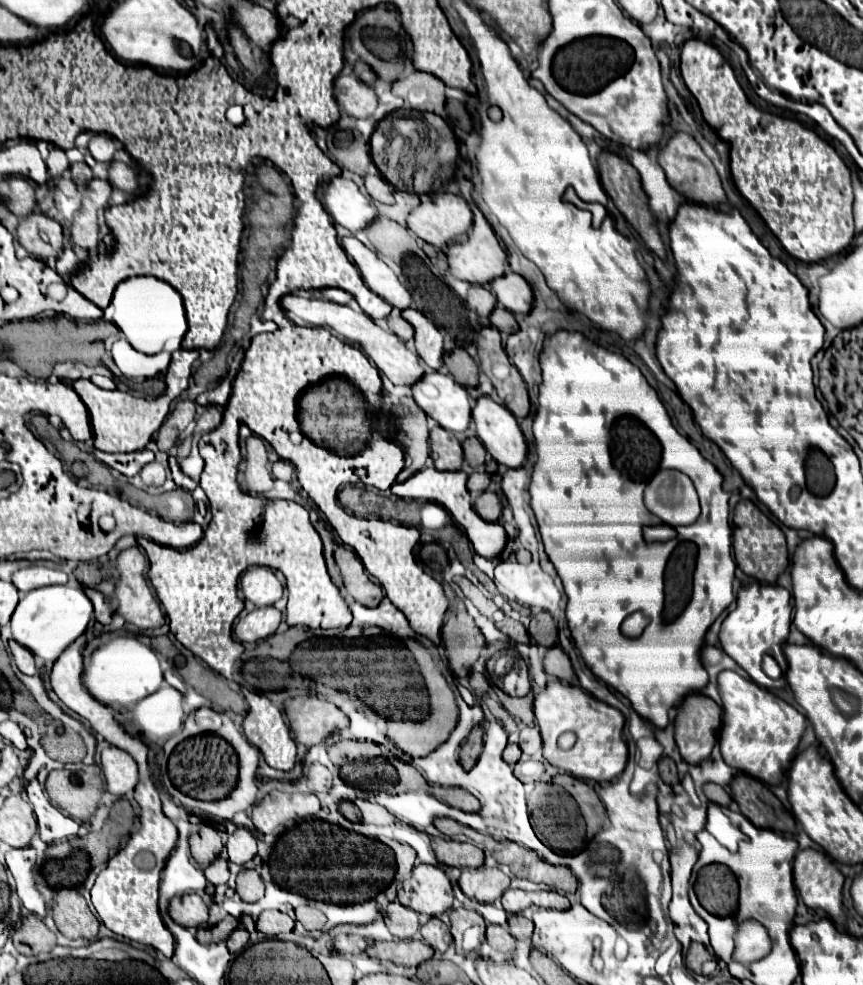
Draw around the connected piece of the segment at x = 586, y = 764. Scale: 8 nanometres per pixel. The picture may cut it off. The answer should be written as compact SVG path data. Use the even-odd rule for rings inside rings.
M553 679L541 693L535 695L533 713L543 737L543 757L551 765L579 779L593 779L599 783L623 773L627 763L627 743L623 741L625 719L621 711L595 699L577 685ZM565 731L573 731L577 735L577 743L561 740L561 733Z

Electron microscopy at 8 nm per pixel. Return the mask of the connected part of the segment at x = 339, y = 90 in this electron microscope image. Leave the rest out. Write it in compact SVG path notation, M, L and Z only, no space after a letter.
M341 73L335 79L335 99L339 107L347 111L347 115L357 119L369 117L377 107L375 91L357 77L349 77L347 73Z

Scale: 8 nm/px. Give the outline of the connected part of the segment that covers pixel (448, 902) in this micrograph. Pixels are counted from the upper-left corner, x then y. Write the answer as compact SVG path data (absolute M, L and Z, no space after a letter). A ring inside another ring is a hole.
M419 863L409 879L409 883L399 883L397 895L405 907L413 911L437 917L451 909L453 905L453 891L449 877L435 865ZM407 885L421 885L421 893L407 893Z

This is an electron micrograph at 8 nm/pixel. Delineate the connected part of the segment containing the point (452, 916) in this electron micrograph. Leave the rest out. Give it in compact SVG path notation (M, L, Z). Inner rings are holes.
M459 907L459 909L451 909L449 911L449 921L451 921L451 935L453 935L453 941L457 945L457 951L463 953L463 935L465 931L469 931L471 927L479 927L481 931L485 931L485 921L483 917L473 911L473 909L465 909L465 907Z

